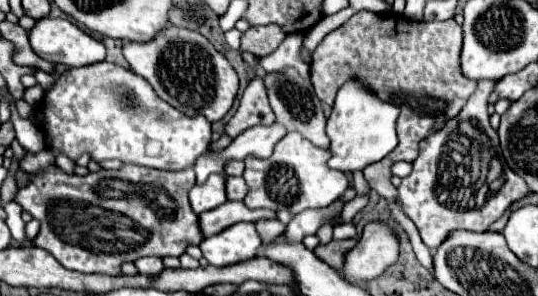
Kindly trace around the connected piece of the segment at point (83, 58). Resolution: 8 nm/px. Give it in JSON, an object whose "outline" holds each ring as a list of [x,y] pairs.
{"outline":[[[41,18],[37,20],[37,24],[33,26],[33,30],[29,32],[29,40],[31,40],[31,48],[37,56],[51,60],[55,64],[65,64],[65,66],[89,66],[89,64],[97,64],[103,62],[107,56],[105,44],[101,44],[101,40],[93,38],[91,34],[87,34],[83,28],[79,28],[75,22],[67,20],[67,18]]]}

